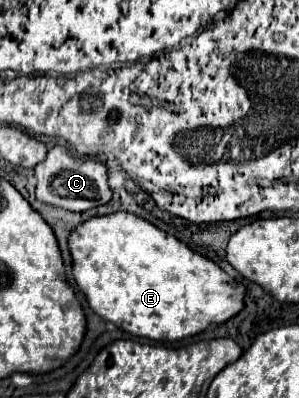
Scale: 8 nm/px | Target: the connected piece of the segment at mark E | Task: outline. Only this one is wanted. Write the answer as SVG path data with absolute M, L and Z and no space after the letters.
M117 211L109 215L97 215L79 223L69 233L69 253L73 279L87 297L89 307L105 321L115 323L119 329L133 337L145 337L155 341L181 341L205 331L211 323L225 323L237 315L243 307L245 285L229 277L211 259L191 251L183 241L169 237L149 221Z

